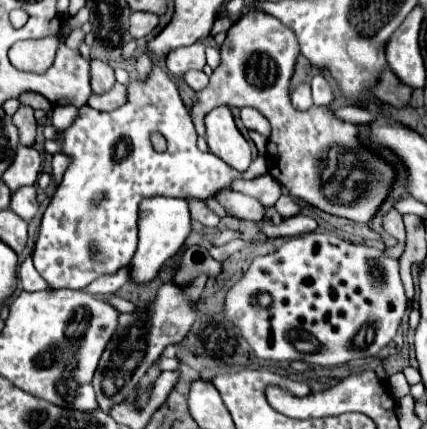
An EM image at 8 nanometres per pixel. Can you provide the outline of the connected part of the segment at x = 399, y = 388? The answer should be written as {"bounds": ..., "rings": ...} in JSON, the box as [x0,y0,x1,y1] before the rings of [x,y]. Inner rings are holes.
{"bounds":[388,372,410,400],"rings":[[[402,372],[390,376],[390,378],[388,378],[388,386],[390,386],[390,392],[392,392],[392,396],[394,396],[396,400],[400,400],[400,398],[404,398],[404,396],[410,394],[410,384],[406,382],[406,378],[404,378]]]}

